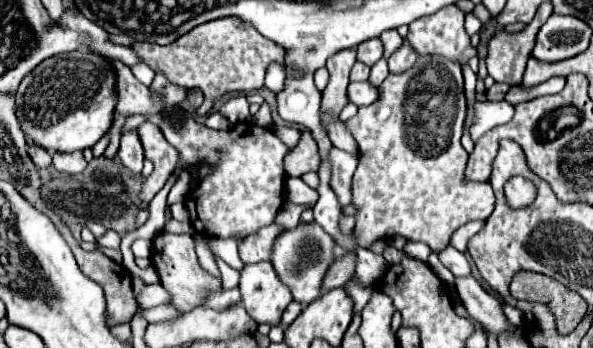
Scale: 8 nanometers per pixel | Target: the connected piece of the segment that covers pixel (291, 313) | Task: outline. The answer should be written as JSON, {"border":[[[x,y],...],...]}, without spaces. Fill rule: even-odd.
{"border":[[[292,302],[286,310],[284,310],[284,314],[282,314],[282,326],[286,328],[292,320],[296,320],[296,316],[300,314],[300,310],[302,310],[302,304],[298,304],[298,302]]]}

